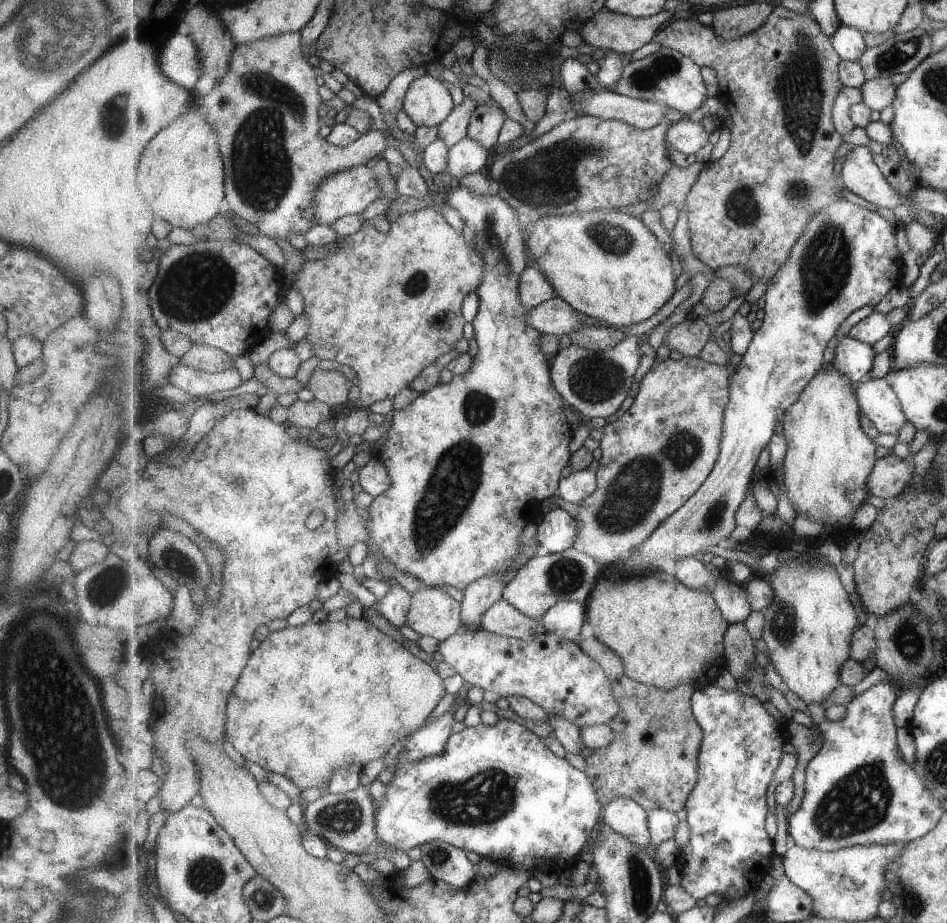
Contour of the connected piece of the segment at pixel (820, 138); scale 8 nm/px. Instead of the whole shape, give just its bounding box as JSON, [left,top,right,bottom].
[652,5,847,288]

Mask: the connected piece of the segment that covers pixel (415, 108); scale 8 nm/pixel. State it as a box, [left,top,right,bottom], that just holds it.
[403,72,453,128]

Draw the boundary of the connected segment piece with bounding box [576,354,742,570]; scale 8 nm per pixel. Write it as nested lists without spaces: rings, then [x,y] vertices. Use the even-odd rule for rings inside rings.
[[[733,354],[732,362],[727,366],[719,366],[715,363],[707,362],[701,357],[685,357],[680,360],[668,358],[661,362],[654,362],[648,370],[642,381],[636,386],[636,391],[633,395],[633,404],[616,420],[609,422],[603,428],[603,436],[600,441],[602,450],[602,458],[599,460],[599,468],[596,471],[598,476],[597,490],[588,496],[582,503],[576,519],[578,520],[578,538],[583,540],[587,554],[595,557],[601,568],[613,568],[618,562],[626,559],[631,555],[631,550],[639,544],[643,544],[646,538],[661,526],[664,520],[667,520],[672,514],[675,514],[708,480],[710,474],[715,470],[718,458],[720,457],[721,439],[724,436],[724,418],[725,413],[730,403],[731,397],[731,376],[740,365],[742,356]]]

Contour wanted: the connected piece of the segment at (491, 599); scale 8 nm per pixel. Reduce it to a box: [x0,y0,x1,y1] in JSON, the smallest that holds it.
[461,573,506,628]

